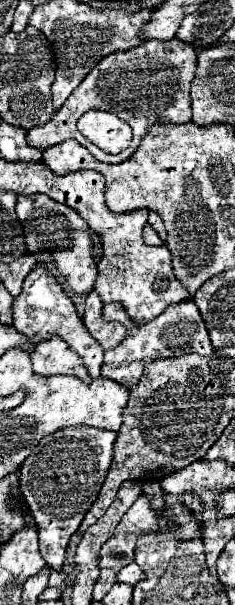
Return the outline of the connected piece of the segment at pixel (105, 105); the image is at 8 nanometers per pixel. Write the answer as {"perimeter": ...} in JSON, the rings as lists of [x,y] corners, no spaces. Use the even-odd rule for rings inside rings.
{"perimeter":[[[143,41],[139,47],[129,51],[117,51],[107,55],[99,61],[91,73],[81,81],[81,85],[69,95],[63,107],[37,129],[27,131],[27,143],[37,149],[47,149],[65,139],[75,139],[83,147],[91,151],[91,155],[103,163],[121,163],[135,153],[141,139],[145,137],[147,129],[157,123],[189,123],[191,121],[191,97],[189,85],[195,77],[195,63],[197,63],[197,49],[191,45],[183,45],[183,41]],[[89,109],[103,109],[119,115],[133,127],[133,141],[131,145],[117,153],[109,155],[99,147],[91,145],[81,133],[77,133],[75,121]]]}

